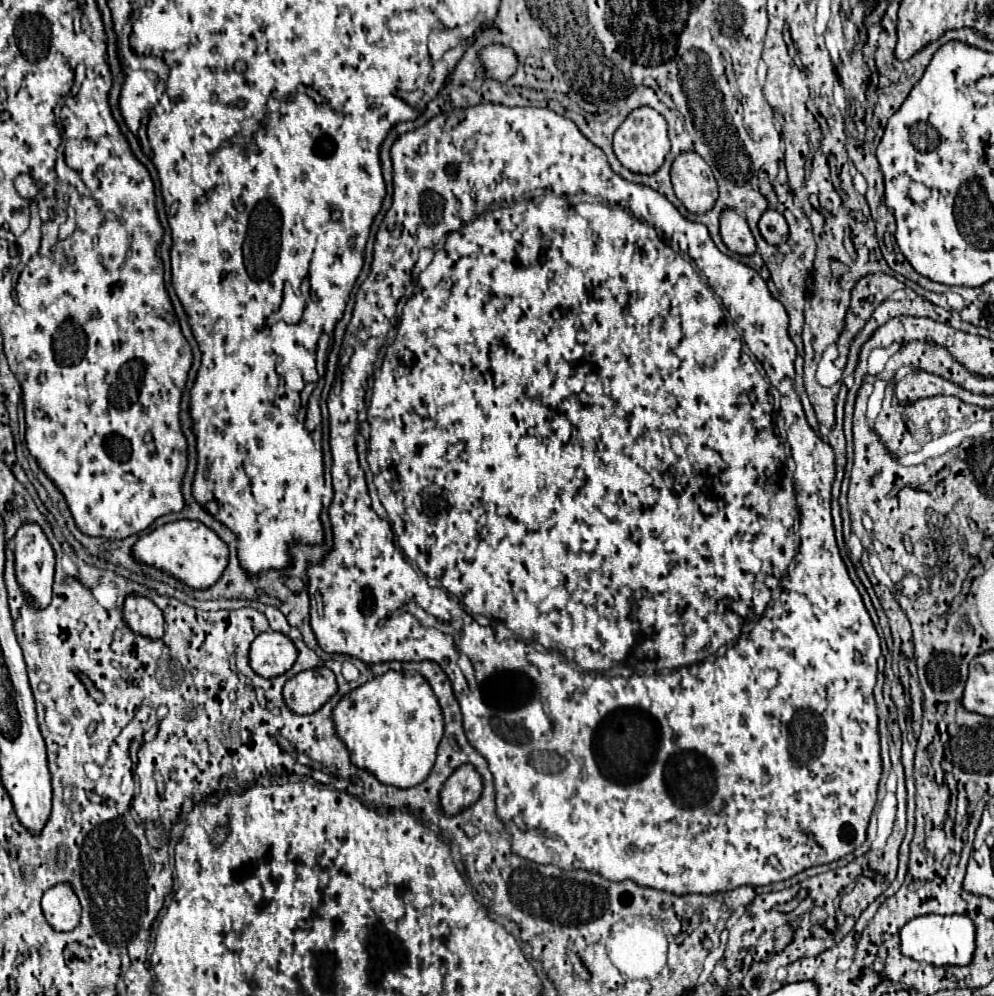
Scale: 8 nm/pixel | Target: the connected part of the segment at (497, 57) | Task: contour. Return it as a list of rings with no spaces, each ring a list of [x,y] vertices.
[[[490,45],[482,51],[482,63],[484,63],[484,69],[486,69],[486,77],[498,79],[498,81],[504,83],[508,77],[514,75],[518,59],[508,47]]]

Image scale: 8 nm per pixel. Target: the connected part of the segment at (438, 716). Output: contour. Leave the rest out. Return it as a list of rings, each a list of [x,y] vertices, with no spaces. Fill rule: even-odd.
[[[388,671],[384,675],[378,675],[364,685],[348,691],[334,707],[332,721],[338,733],[338,739],[346,745],[350,753],[350,763],[358,769],[370,771],[380,783],[408,789],[414,785],[420,785],[426,781],[434,767],[436,759],[436,749],[444,733],[444,717],[438,705],[438,699],[434,691],[430,689],[428,681],[420,675],[414,673],[410,677],[398,673],[398,671]]]

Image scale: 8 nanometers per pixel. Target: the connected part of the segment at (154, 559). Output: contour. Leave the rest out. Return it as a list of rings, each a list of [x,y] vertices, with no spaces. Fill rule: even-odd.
[[[182,519],[182,521],[166,523],[158,529],[154,529],[152,533],[140,537],[132,547],[132,557],[136,563],[152,565],[162,571],[166,569],[172,577],[176,577],[178,581],[182,581],[184,585],[188,585],[192,589],[208,589],[220,579],[224,567],[228,565],[229,552],[226,543],[204,523],[192,521],[192,519]],[[184,551],[186,553],[200,551],[200,553],[188,553],[188,557],[184,557]],[[158,565],[166,565],[166,567],[158,567]]]

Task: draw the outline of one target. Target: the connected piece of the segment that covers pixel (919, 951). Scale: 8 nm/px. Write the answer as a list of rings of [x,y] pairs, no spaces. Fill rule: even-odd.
[[[922,915],[908,921],[902,931],[902,953],[914,961],[930,963],[936,967],[944,965],[970,965],[976,945],[976,929],[970,917],[966,915]]]

